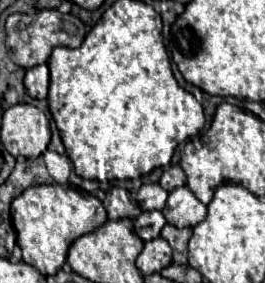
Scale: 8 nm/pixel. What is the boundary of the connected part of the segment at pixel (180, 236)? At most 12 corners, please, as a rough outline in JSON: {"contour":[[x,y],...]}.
{"contour":[[165,225],[161,237],[173,249],[173,263],[187,265],[191,229]]}

